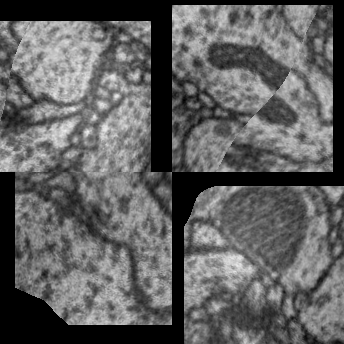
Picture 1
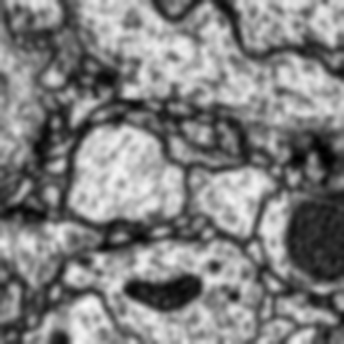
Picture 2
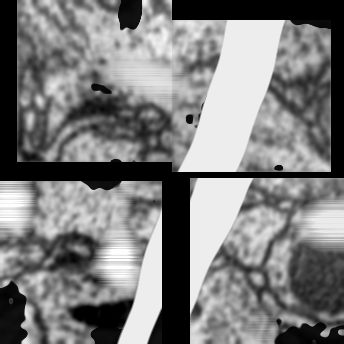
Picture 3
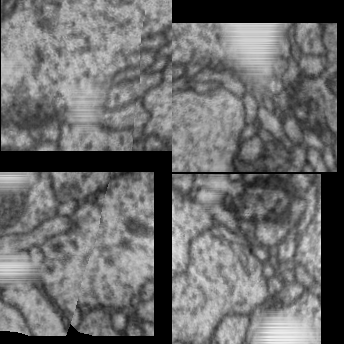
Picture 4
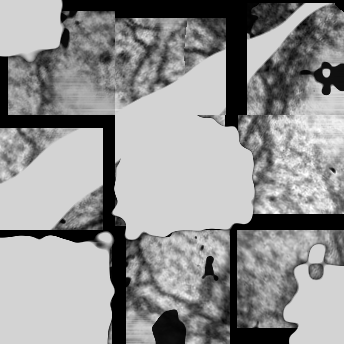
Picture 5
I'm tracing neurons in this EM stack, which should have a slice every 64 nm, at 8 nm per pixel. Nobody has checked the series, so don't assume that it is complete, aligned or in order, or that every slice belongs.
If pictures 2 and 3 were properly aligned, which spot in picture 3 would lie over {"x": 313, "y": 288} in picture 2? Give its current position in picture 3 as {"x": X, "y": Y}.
{"x": 318, "y": 316}

